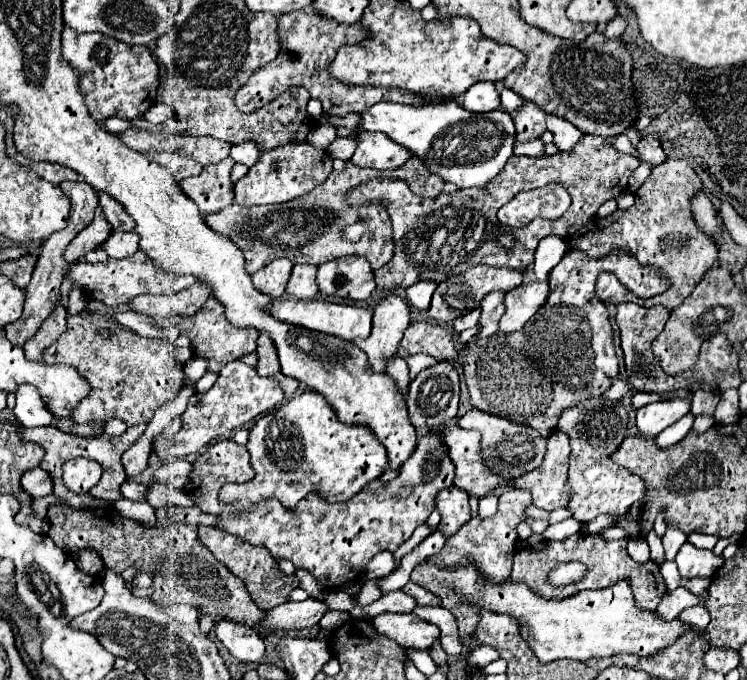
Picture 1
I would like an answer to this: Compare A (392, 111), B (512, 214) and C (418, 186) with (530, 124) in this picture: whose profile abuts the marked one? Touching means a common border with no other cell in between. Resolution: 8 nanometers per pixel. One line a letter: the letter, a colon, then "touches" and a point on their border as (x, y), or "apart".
A: touches (514, 125)
B: apart
C: apart

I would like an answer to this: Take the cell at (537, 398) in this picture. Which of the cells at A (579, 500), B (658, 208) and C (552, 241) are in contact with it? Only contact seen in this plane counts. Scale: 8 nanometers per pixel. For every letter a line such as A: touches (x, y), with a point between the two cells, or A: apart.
A: touches (575, 406)
B: touches (617, 275)
C: touches (555, 265)

